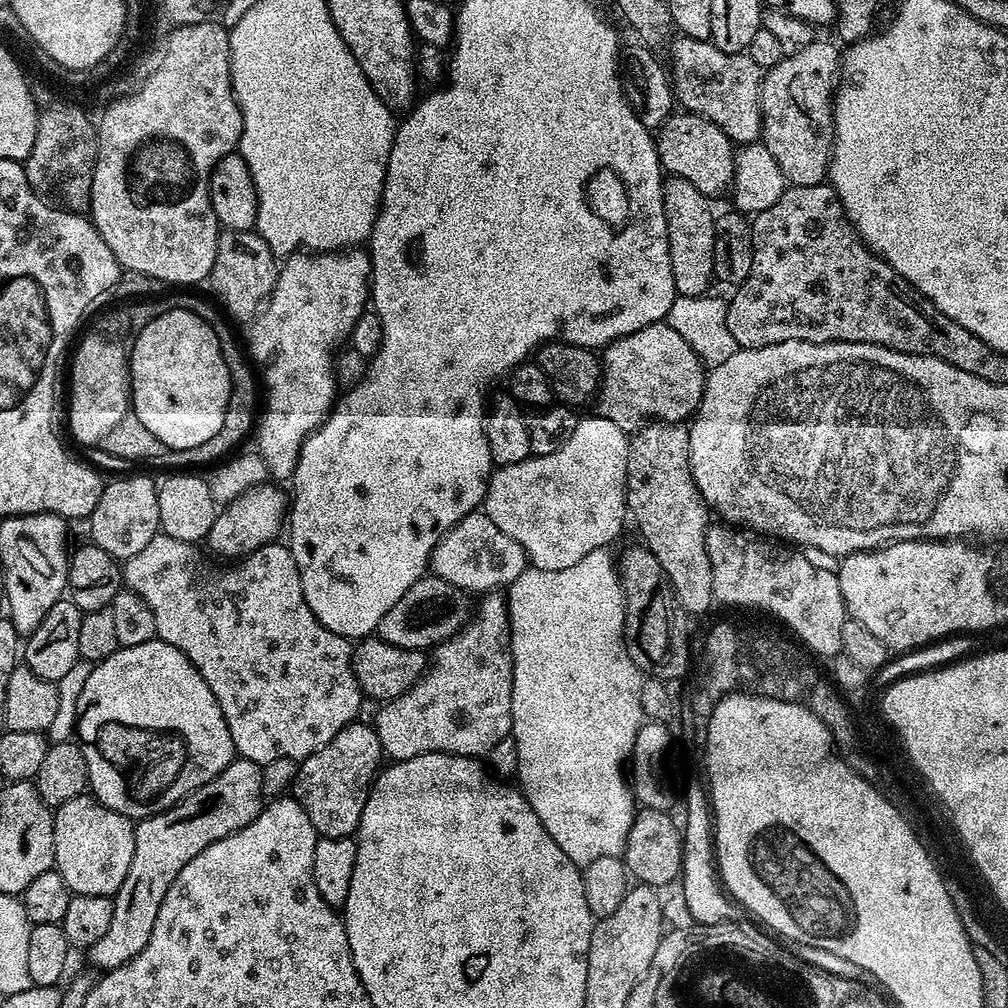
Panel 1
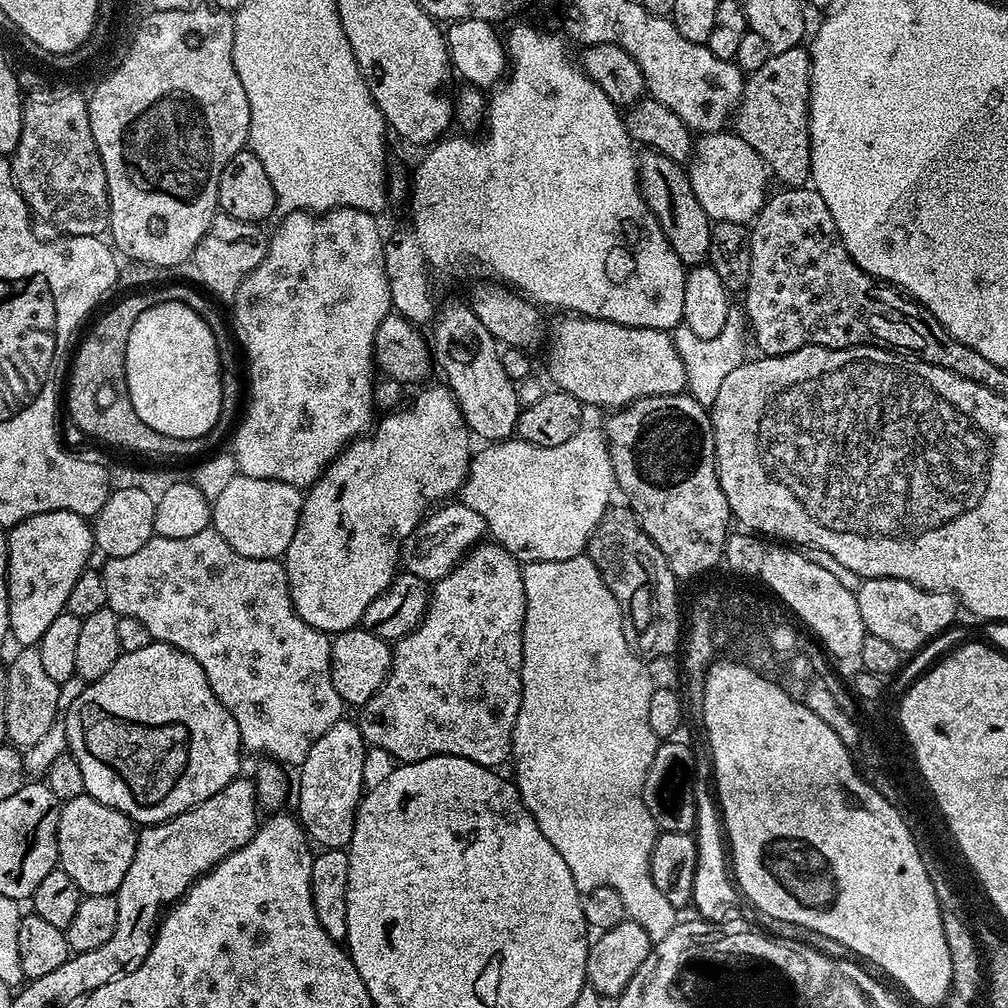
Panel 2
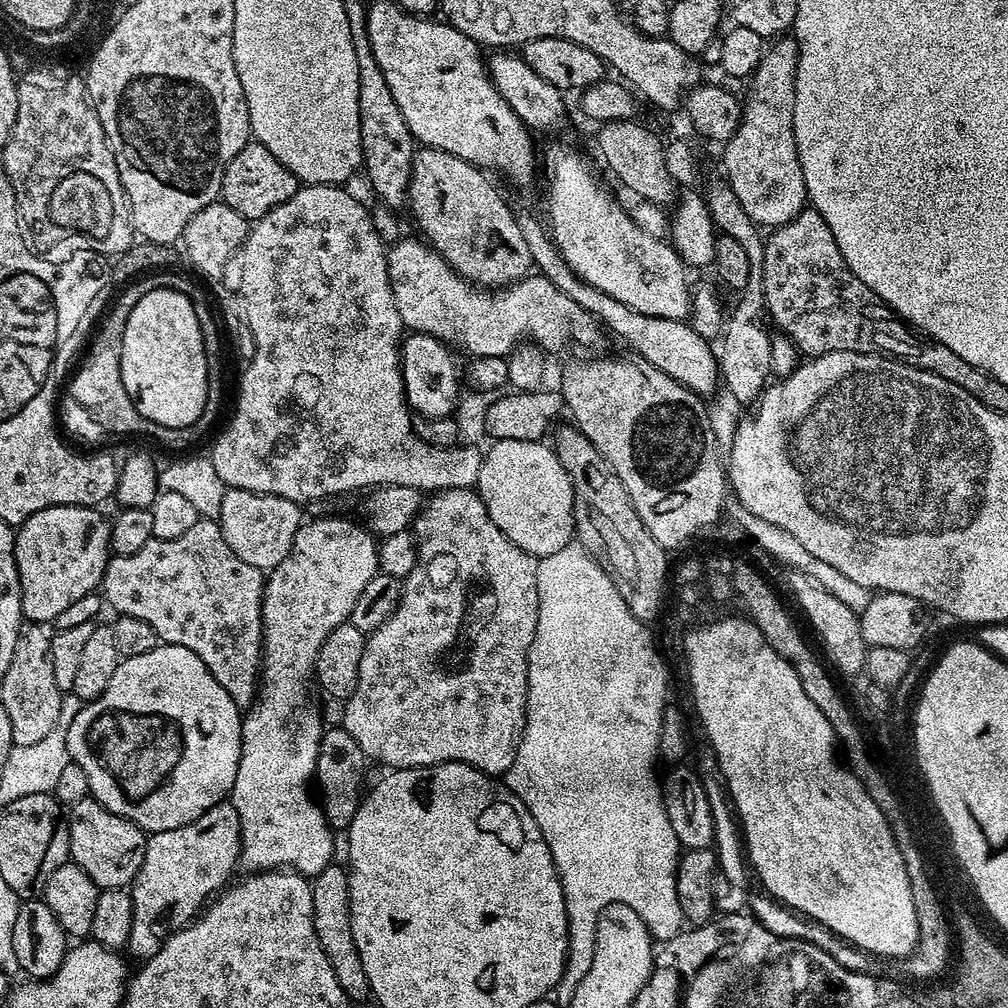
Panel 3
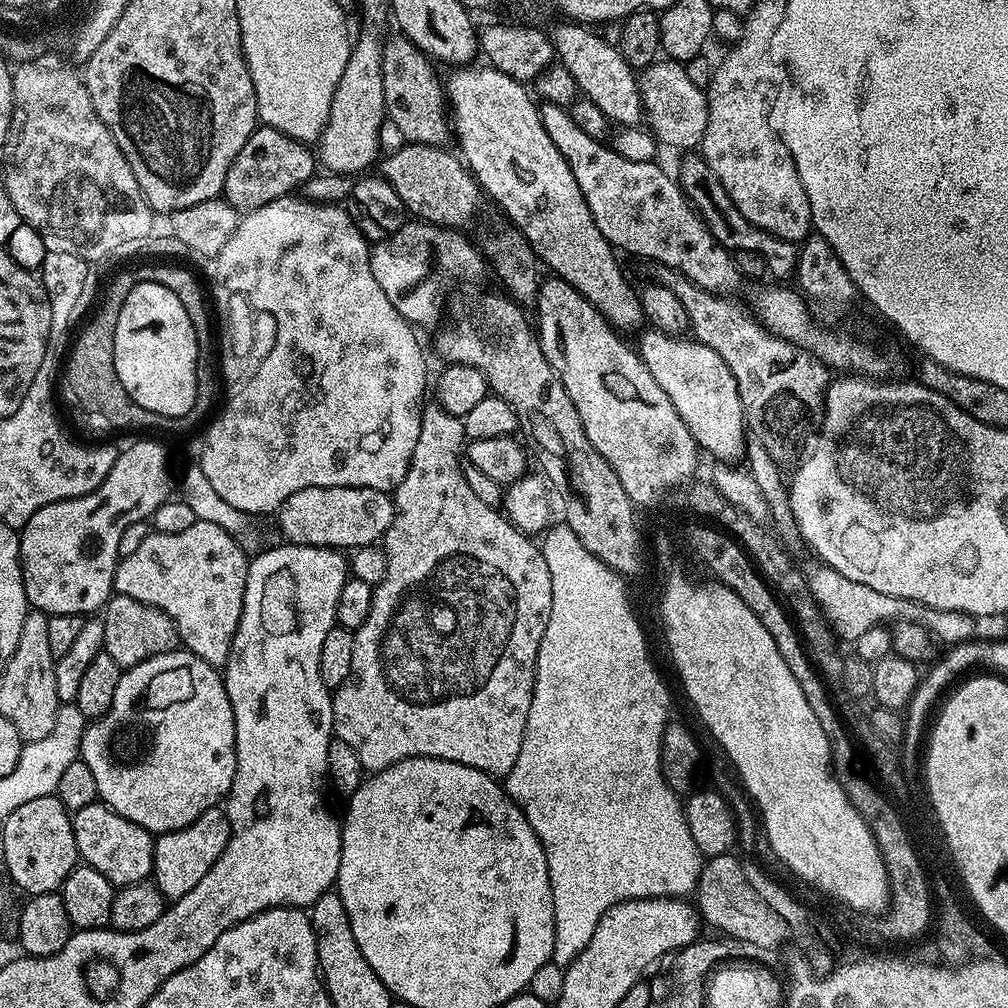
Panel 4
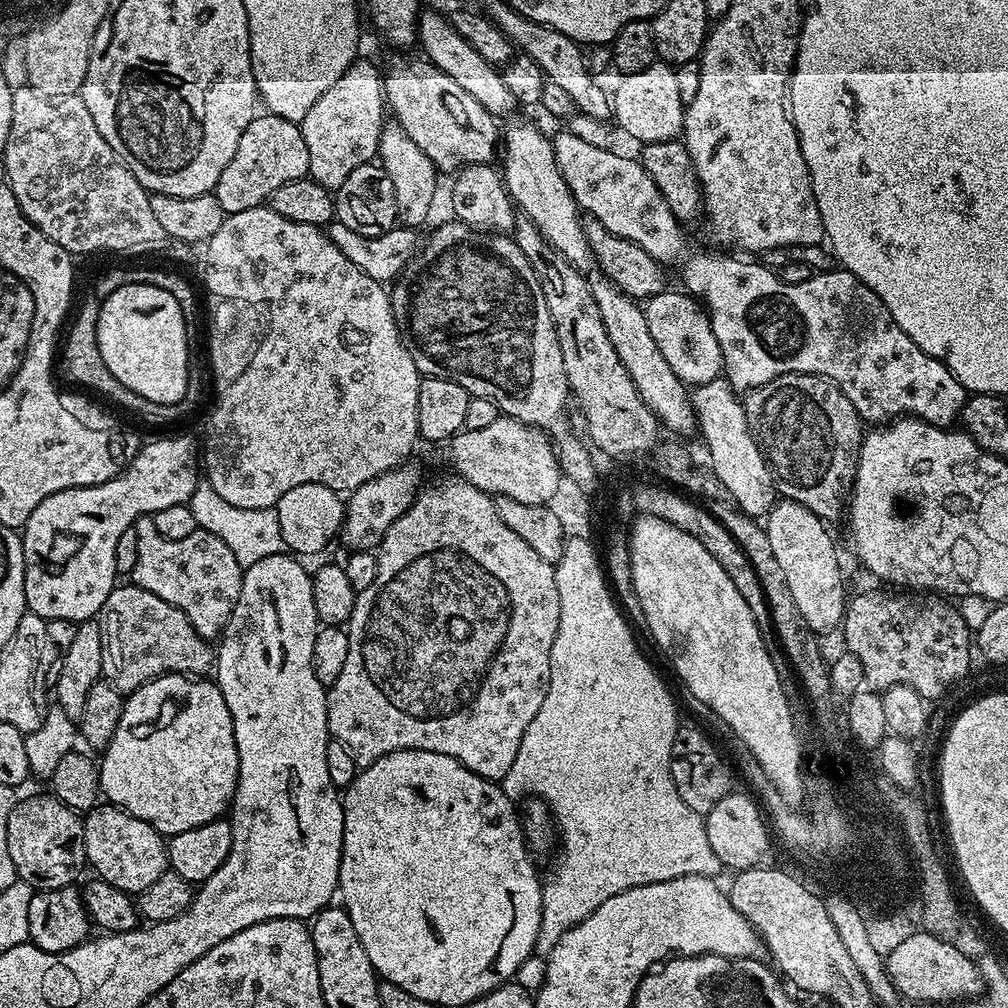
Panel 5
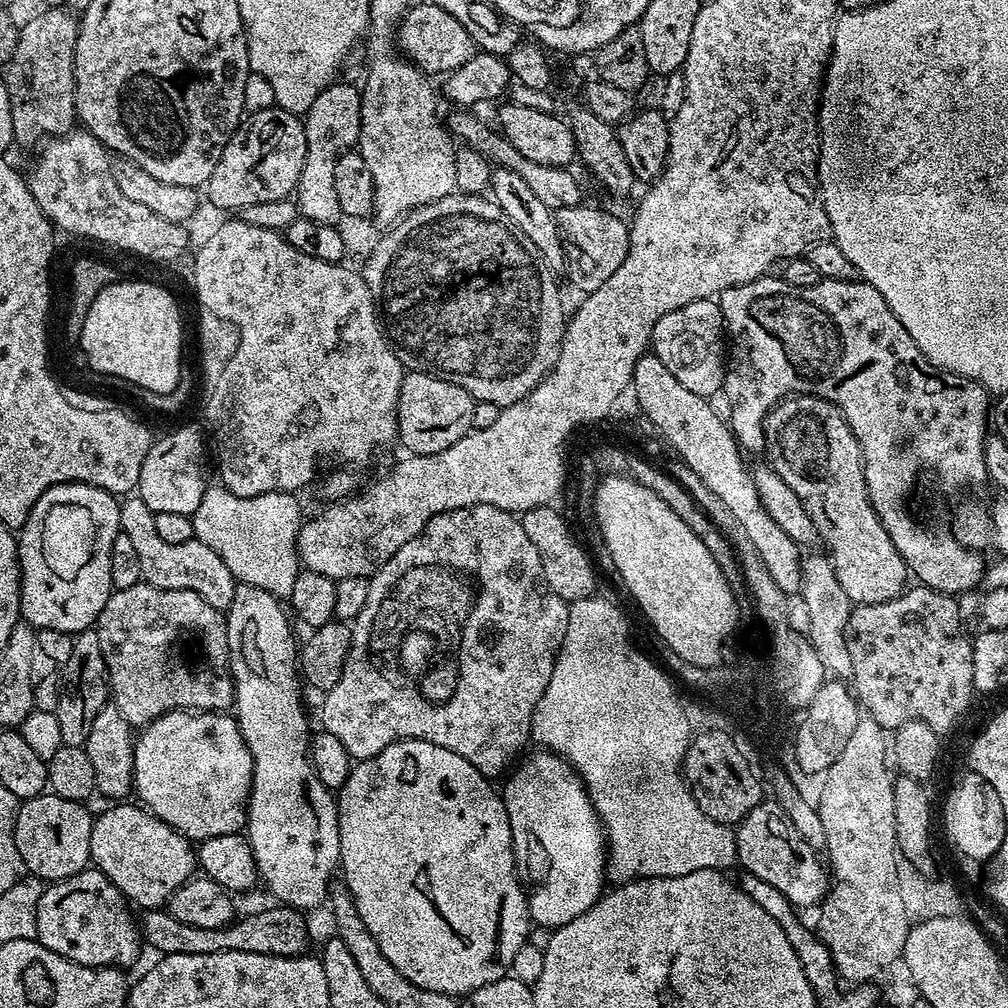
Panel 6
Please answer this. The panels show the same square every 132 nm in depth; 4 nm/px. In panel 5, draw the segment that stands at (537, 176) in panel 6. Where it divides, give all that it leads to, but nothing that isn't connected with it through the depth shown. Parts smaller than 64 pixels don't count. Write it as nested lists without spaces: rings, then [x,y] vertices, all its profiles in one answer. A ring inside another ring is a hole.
[[[419,59],[404,60],[401,64],[394,65],[383,77],[384,98],[391,115],[392,112],[396,115],[393,116],[395,123],[408,135],[410,142],[414,142],[414,146],[418,146],[418,150],[422,150],[422,154],[426,154],[426,158],[434,162],[434,166],[441,173],[452,174],[469,164],[491,165],[495,156],[497,159],[498,145],[502,140],[502,128],[496,125],[499,124],[497,117],[491,116],[482,106],[482,102],[478,102],[478,98],[466,94],[466,90],[462,90],[462,86],[458,86],[454,78],[450,78],[445,72],[439,72],[431,60]]]

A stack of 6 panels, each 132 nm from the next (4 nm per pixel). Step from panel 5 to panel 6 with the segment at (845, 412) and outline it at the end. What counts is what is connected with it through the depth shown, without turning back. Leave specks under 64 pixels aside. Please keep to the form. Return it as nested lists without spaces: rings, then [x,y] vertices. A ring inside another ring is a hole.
[[[789,395],[773,406],[764,417],[762,452],[763,455],[768,455],[767,467],[794,490],[806,514],[810,516],[810,521],[817,527],[823,547],[828,547],[827,555],[846,598],[857,605],[886,602],[899,596],[909,583],[910,573],[894,542],[890,542],[890,534],[886,534],[886,530],[880,525],[878,514],[868,501],[860,443],[854,438],[839,408],[831,400],[823,400],[817,396]]]

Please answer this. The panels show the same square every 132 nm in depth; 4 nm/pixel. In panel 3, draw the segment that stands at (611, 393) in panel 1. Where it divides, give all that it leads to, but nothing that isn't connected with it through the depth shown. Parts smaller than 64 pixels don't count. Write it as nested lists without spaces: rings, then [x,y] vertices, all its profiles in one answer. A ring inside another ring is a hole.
[[[400,238],[387,249],[387,253],[394,306],[402,318],[405,329],[408,332],[421,332],[433,336],[453,349],[465,348],[470,354],[469,357],[507,357],[525,337],[545,353],[551,354],[562,351],[570,340],[580,344],[592,344],[599,340],[600,332],[602,333],[597,319],[582,306],[578,306],[573,298],[568,298],[558,290],[558,286],[554,286],[554,282],[550,282],[545,276],[529,274],[523,280],[517,280],[515,284],[492,291],[483,286],[473,286],[464,277],[459,276],[439,252],[423,239]]]

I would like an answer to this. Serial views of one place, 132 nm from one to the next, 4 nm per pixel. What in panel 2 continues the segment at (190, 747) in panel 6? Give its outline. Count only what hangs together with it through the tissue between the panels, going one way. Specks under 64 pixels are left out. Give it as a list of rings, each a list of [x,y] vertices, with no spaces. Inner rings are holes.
[[[159,642],[142,646],[142,650],[121,652],[118,662],[114,662],[114,666],[110,666],[102,678],[85,686],[80,697],[66,709],[63,717],[68,739],[67,751],[82,769],[85,793],[126,814],[137,826],[161,824],[168,820],[168,718],[194,724],[198,742],[196,746],[200,752],[198,762],[204,760],[204,776],[196,776],[192,782],[186,782],[186,776],[182,776],[176,790],[176,794],[180,792],[180,796],[176,796],[176,810],[180,808],[186,811],[206,802],[206,798],[214,798],[214,794],[221,792],[229,782],[241,775],[242,753],[238,722],[234,722],[230,710],[218,702],[214,690],[210,690],[210,682],[206,682],[202,666],[198,666],[190,654]]]

